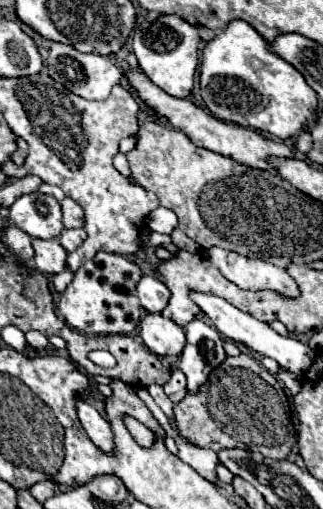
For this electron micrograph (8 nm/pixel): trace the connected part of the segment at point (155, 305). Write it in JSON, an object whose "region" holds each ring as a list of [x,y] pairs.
{"region":[[[142,276],[142,280],[138,282],[138,298],[142,308],[146,308],[146,312],[158,314],[166,308],[170,290],[156,276]]]}

